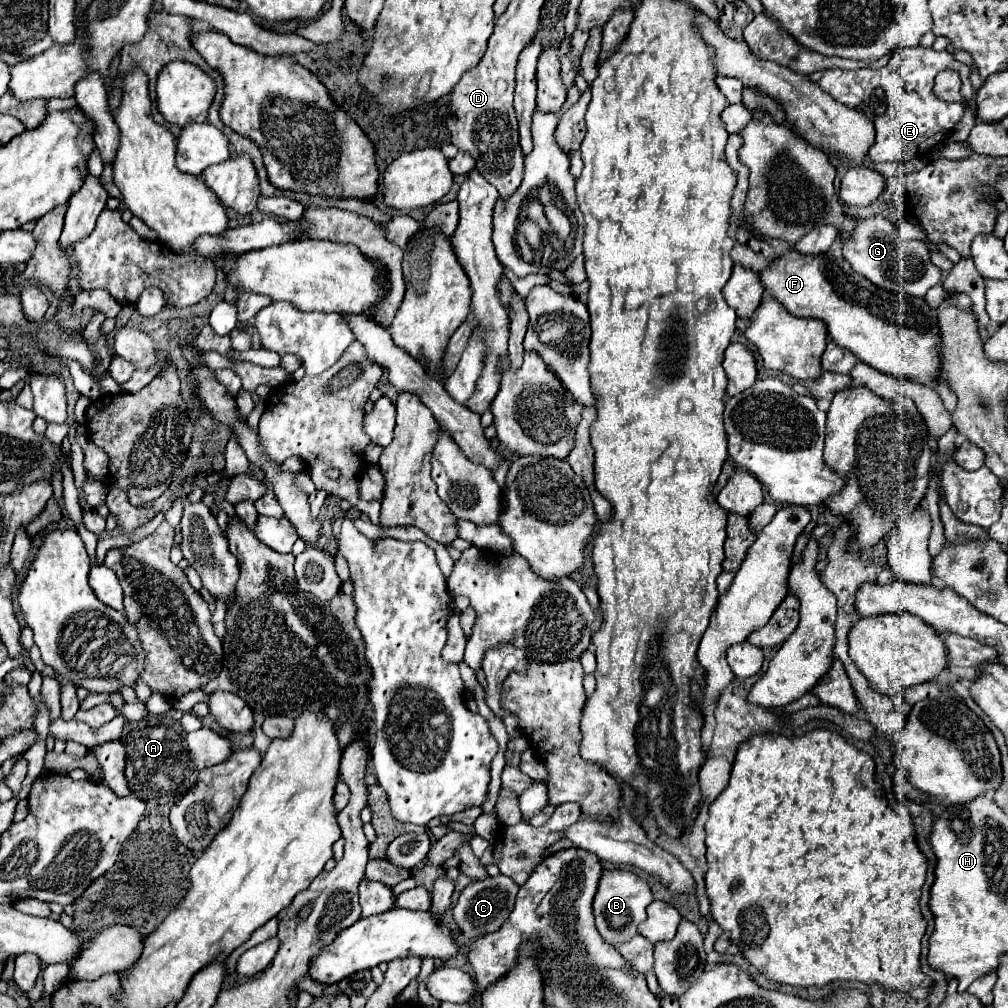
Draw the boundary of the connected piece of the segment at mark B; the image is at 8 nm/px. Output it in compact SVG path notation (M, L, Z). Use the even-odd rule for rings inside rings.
M604 868L594 896L594 916L596 916L596 928L600 936L612 946L630 940L638 932L638 924L646 918L646 906L652 900L654 898L652 898L650 886L644 878L640 878L630 870Z

